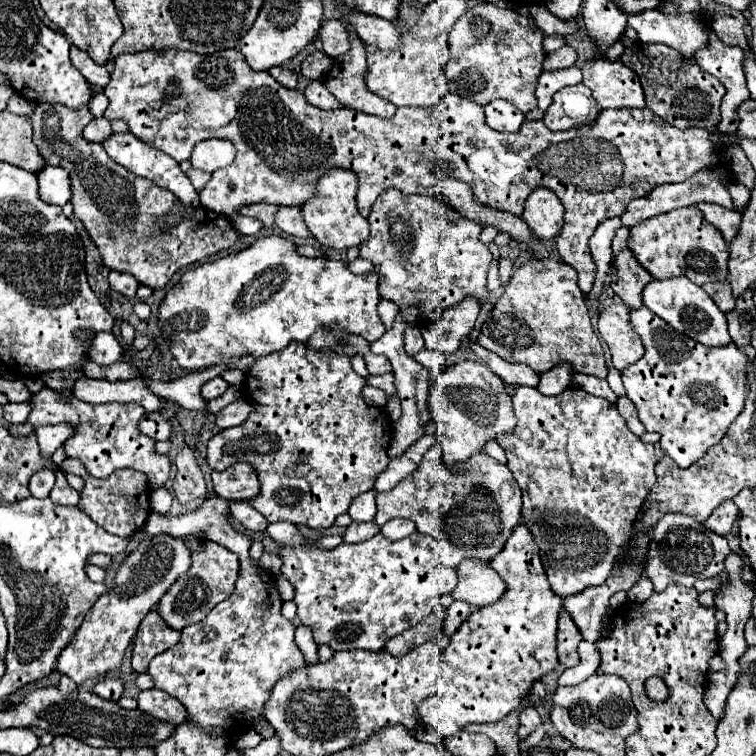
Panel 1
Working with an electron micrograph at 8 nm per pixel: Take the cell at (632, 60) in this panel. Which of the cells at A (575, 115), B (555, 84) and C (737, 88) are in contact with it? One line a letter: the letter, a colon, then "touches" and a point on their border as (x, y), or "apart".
A: apart
B: apart
C: touches (720, 83)

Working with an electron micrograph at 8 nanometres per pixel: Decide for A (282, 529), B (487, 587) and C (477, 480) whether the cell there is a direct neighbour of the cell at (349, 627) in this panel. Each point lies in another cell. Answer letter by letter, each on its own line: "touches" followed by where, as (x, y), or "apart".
A: touches (293, 546)
B: touches (457, 580)
C: touches (428, 535)

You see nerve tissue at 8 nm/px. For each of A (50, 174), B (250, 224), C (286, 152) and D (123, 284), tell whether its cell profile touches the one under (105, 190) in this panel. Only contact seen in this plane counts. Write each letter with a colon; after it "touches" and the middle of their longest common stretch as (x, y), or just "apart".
A: touches (67, 176)
B: touches (233, 227)
C: touches (214, 211)
D: touches (127, 273)

